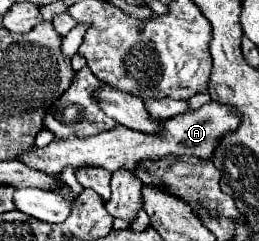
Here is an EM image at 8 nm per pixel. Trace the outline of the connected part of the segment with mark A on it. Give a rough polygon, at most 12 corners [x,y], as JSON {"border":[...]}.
{"border":[[205,103],[159,121],[157,133],[117,125],[51,141],[19,159],[43,173],[125,165],[167,155],[211,161],[241,113]]}

